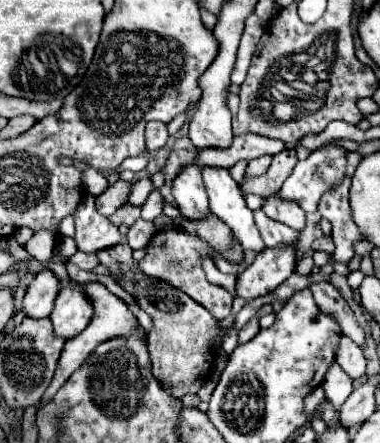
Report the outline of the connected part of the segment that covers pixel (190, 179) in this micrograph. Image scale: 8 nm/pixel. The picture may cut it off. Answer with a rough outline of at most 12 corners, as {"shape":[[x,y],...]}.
{"shape":[[183,167],[173,181],[181,215],[201,221],[211,215],[201,169]]}

